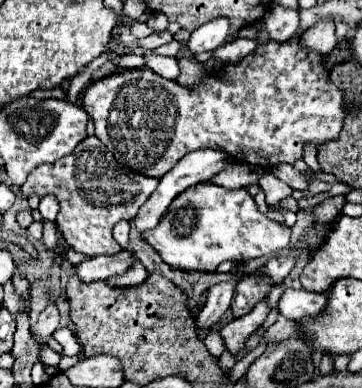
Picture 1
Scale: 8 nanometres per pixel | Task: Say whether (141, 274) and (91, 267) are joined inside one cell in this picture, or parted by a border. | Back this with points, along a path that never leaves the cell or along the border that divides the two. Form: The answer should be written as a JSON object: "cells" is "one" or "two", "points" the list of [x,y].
{"cells":"two","points":[[106,281],[108,280],[108,278],[111,278],[112,276],[123,276],[124,274],[126,274],[126,272],[135,264],[135,259]]}

